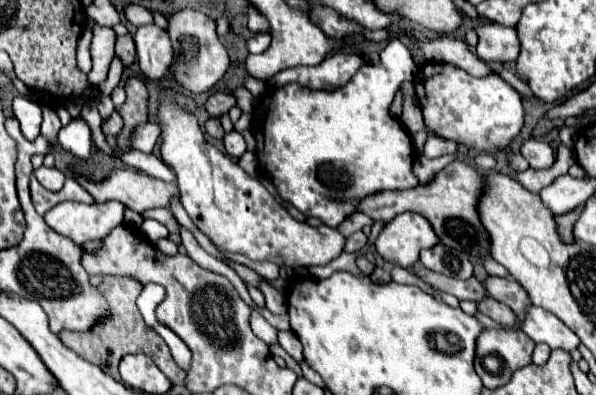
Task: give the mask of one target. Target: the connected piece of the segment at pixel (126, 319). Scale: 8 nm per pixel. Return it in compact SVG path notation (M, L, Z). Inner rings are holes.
M107 275L103 279L103 283L99 285L101 293L105 295L105 299L111 305L111 317L105 323L95 325L89 333L71 333L71 331L63 331L59 335L59 339L73 349L77 355L81 355L83 359L89 359L89 363L97 363L97 367L101 367L101 371L113 375L113 379L121 379L119 377L119 361L123 355L127 353L135 353L135 351L143 351L145 355L149 355L153 359L153 363L169 377L169 379L185 379L185 373L175 365L171 351L167 347L167 343L151 329L143 323L143 317L139 315L137 307L135 307L135 299L141 293L141 283L137 283L135 279L125 279L125 277L111 277Z

